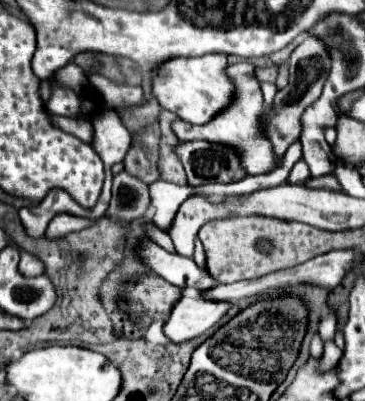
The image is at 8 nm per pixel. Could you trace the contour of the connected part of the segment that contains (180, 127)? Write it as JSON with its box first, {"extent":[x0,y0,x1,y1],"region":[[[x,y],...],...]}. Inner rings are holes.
{"extent":[173,62,277,176],"region":[[[239,62],[235,66],[229,66],[229,74],[233,74],[233,78],[237,78],[237,86],[241,86],[241,98],[237,98],[237,106],[229,106],[231,110],[225,110],[225,114],[217,114],[217,118],[213,118],[213,122],[207,122],[205,126],[193,126],[189,122],[177,120],[173,122],[173,130],[183,142],[207,140],[211,144],[223,144],[237,150],[241,168],[245,170],[247,176],[273,172],[277,168],[277,156],[261,122],[263,96],[261,96],[261,84],[255,76],[255,66],[251,62]]]}

